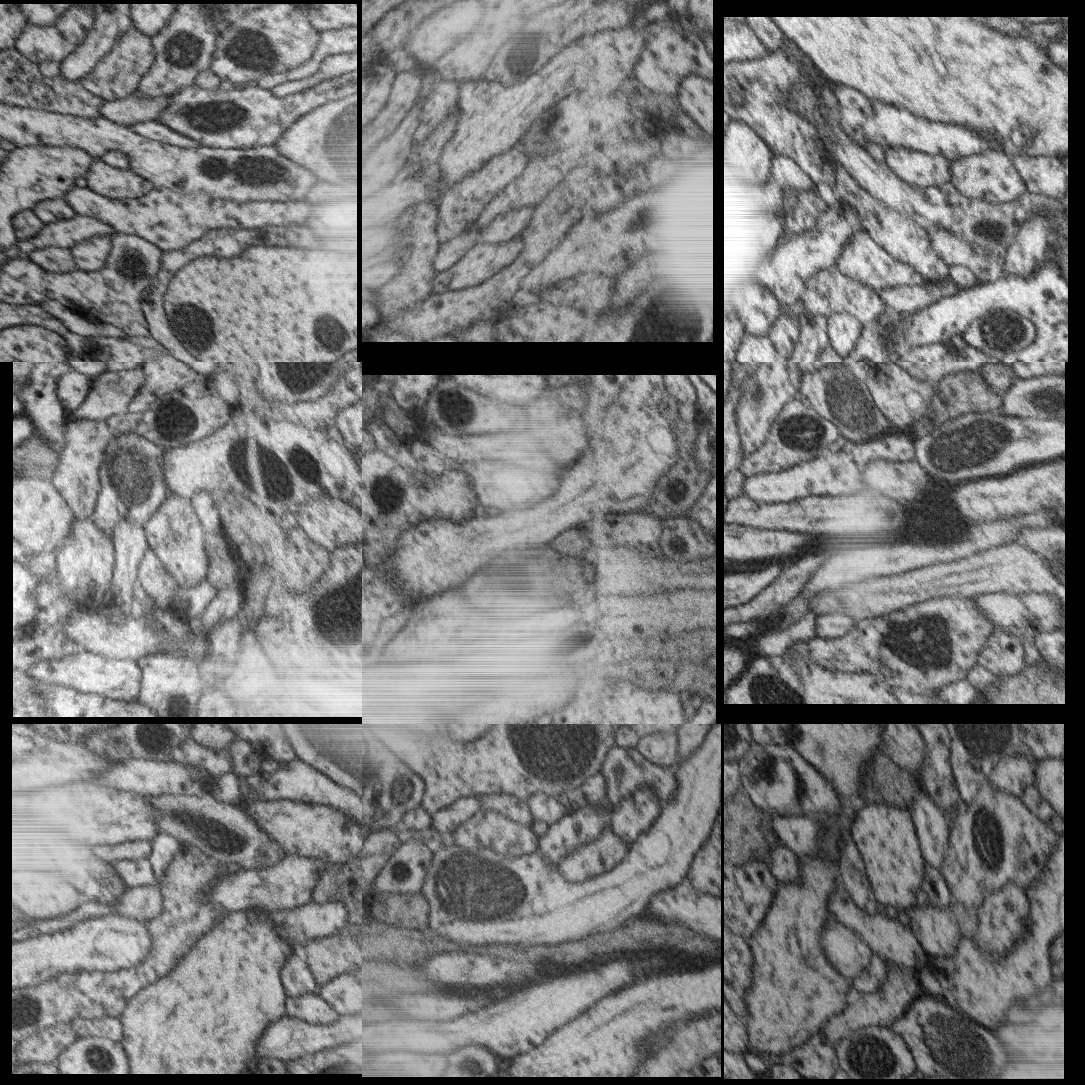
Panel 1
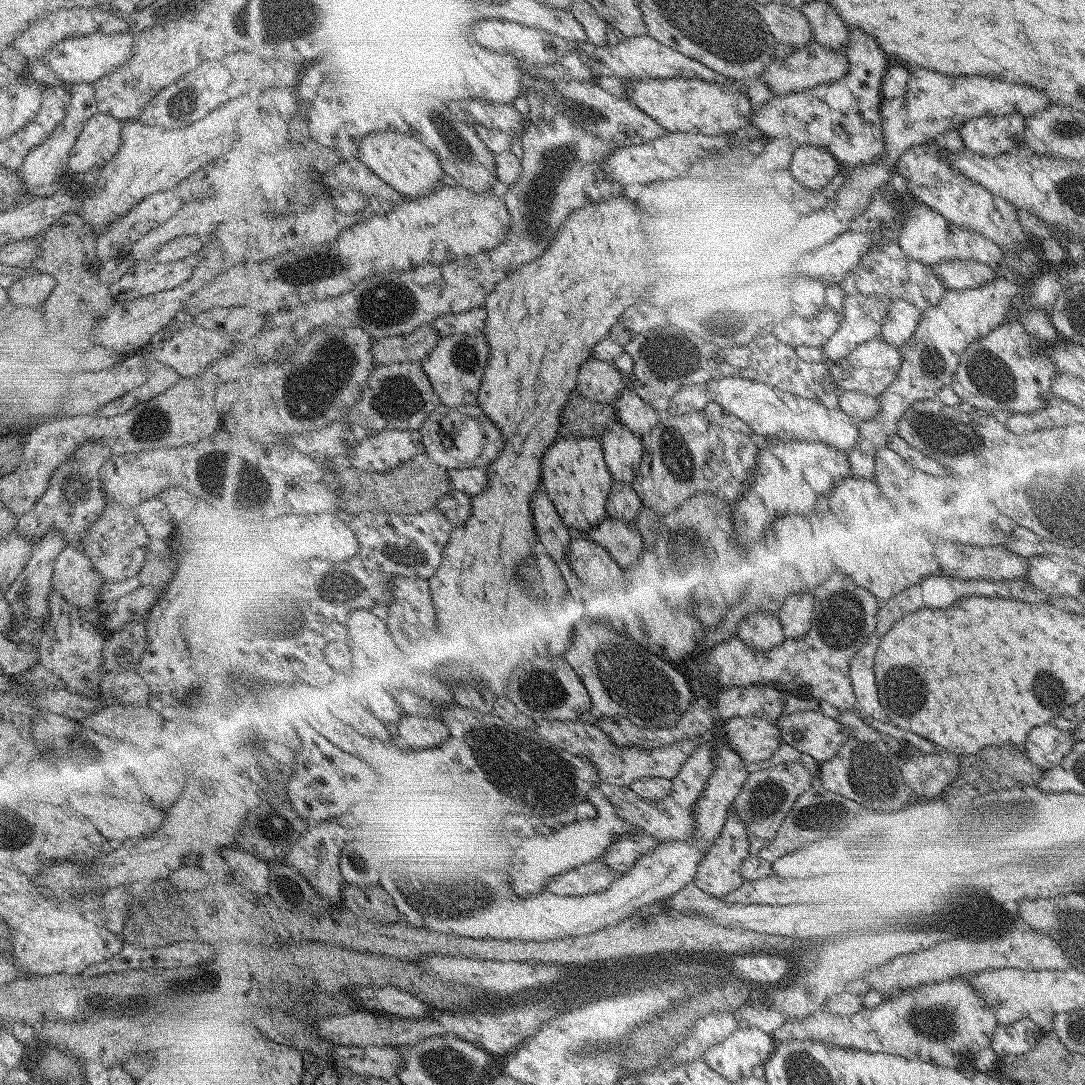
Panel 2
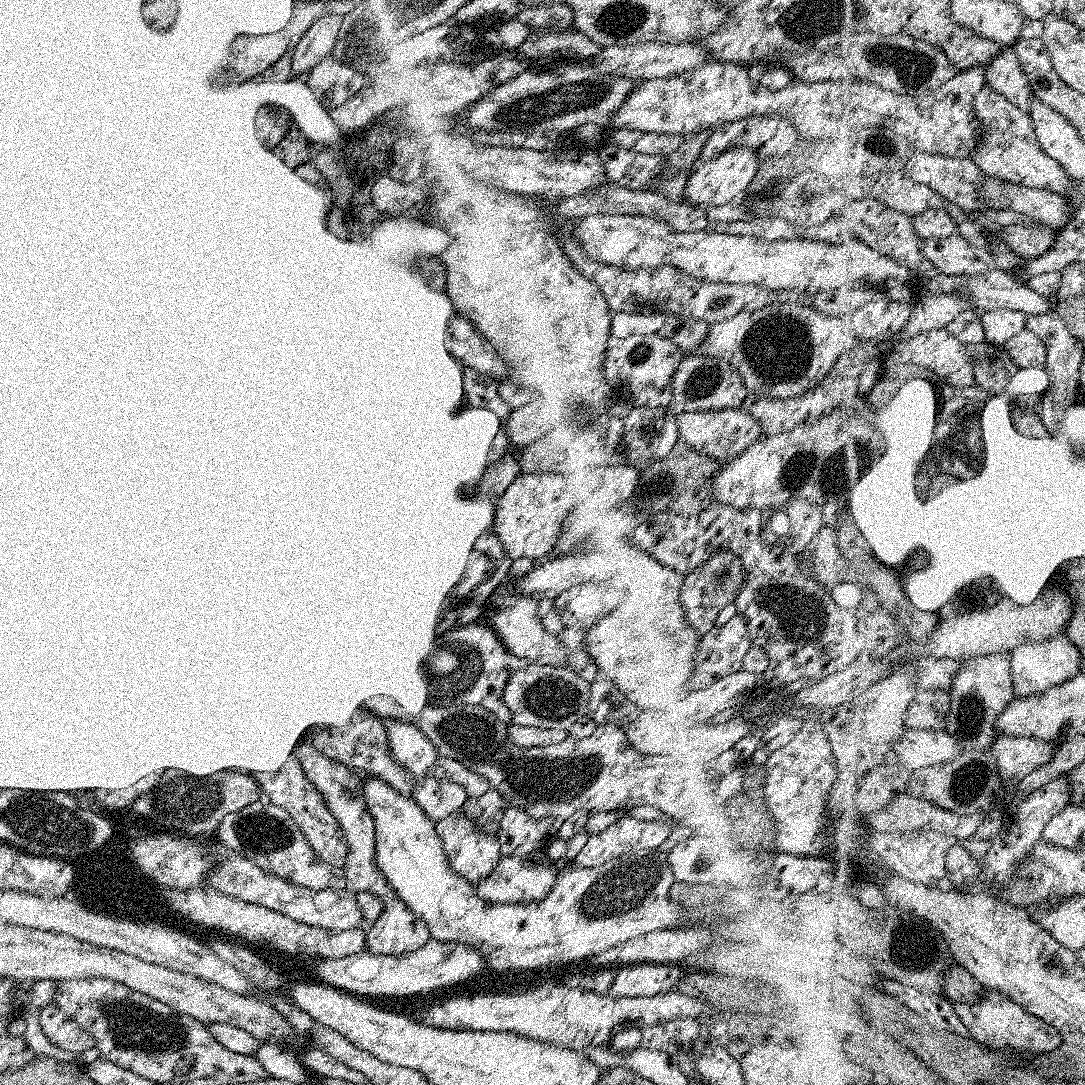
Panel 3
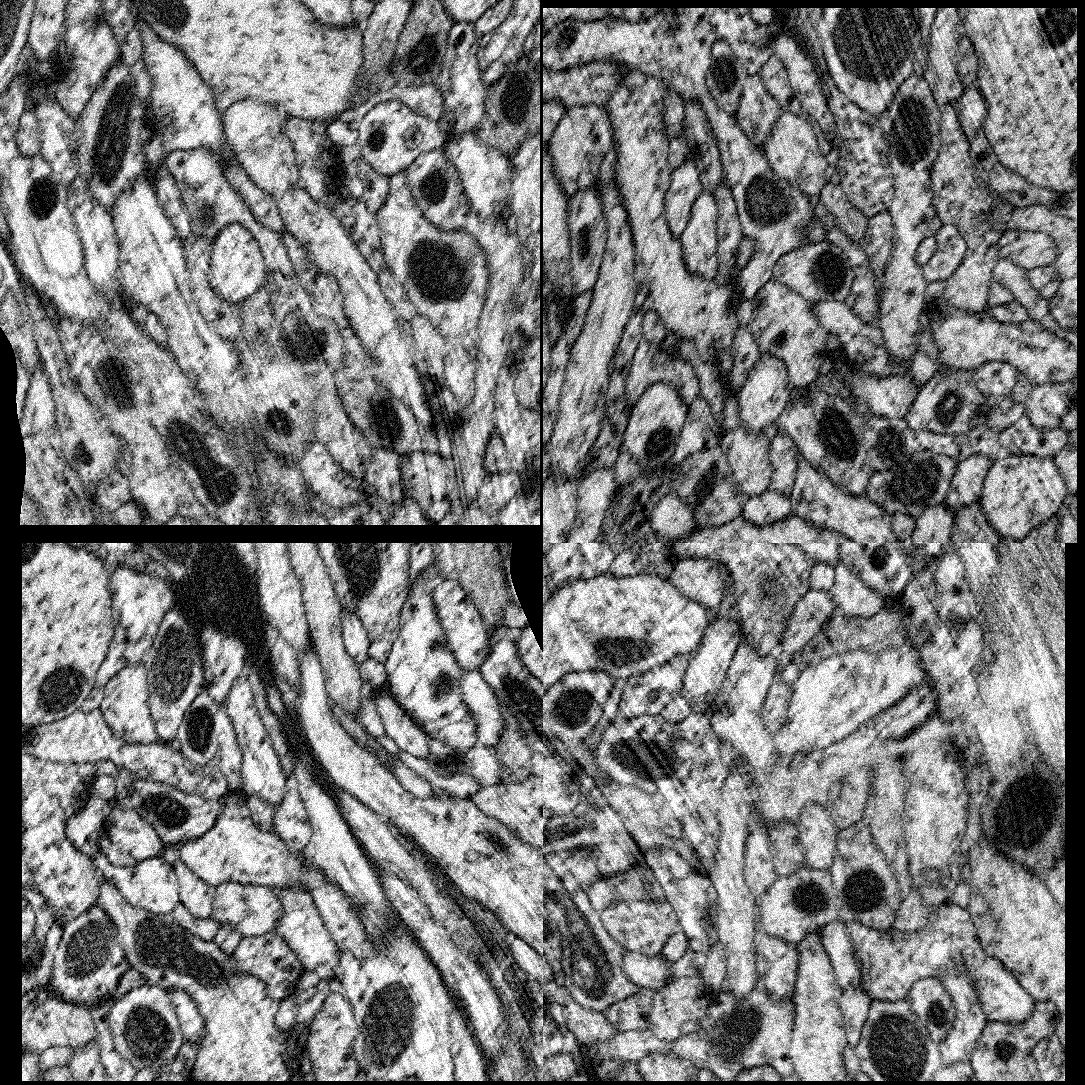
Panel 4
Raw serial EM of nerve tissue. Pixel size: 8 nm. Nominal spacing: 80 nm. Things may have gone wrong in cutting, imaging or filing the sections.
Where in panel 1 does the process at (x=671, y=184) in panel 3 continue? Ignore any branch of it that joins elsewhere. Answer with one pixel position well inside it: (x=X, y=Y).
(x=136, y=874)

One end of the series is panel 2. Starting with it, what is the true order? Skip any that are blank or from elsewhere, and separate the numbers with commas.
2, 1, 3, 4

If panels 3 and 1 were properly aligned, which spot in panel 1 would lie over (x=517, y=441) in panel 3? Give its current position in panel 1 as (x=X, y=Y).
(x=907, y=761)

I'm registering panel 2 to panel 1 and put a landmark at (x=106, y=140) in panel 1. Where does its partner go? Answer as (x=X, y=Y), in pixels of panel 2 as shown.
(x=850, y=443)

